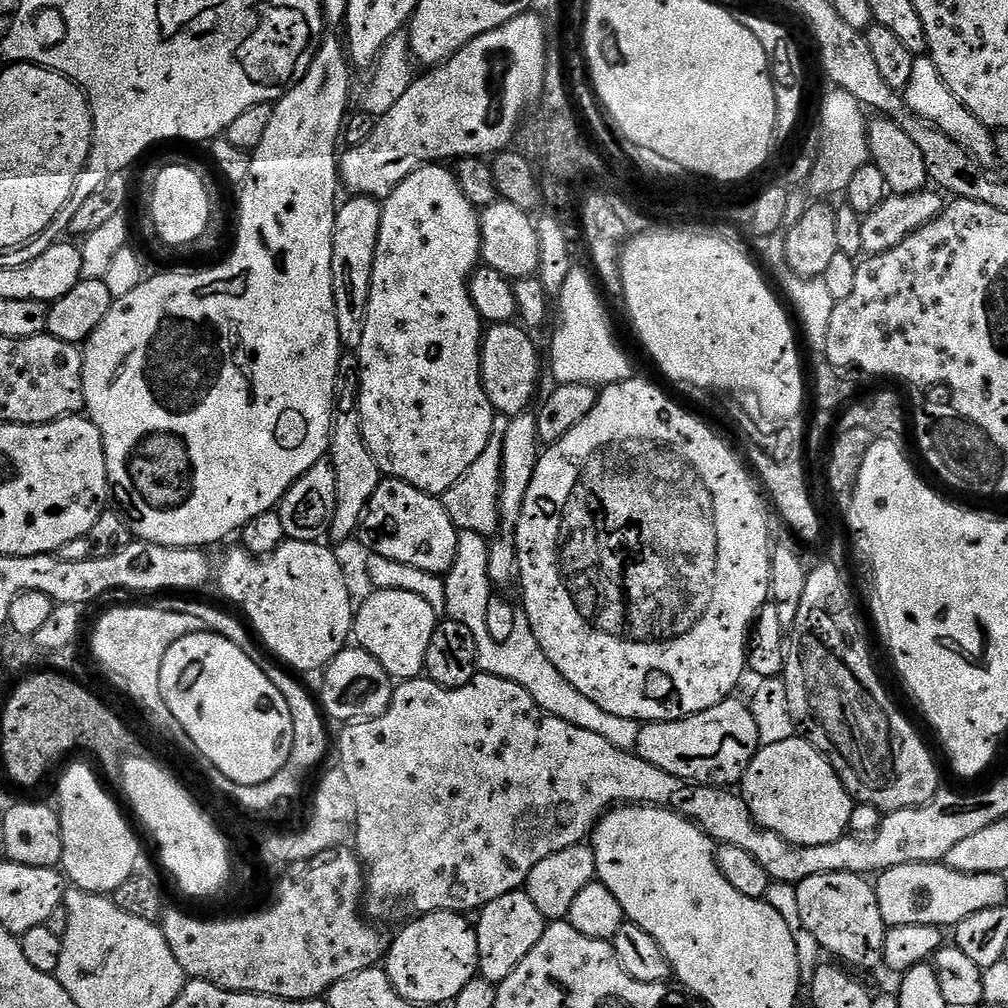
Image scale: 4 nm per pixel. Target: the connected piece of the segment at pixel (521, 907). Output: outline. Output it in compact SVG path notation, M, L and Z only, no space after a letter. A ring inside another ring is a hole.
M524 890L502 894L502 898L494 898L494 902L480 909L478 919L480 921L475 921L474 924L480 959L478 972L498 985L506 978L510 978L518 962L522 962L522 958L526 958L526 954L530 954L534 946L538 946L538 938L542 938L546 921L538 906L530 902L527 891Z

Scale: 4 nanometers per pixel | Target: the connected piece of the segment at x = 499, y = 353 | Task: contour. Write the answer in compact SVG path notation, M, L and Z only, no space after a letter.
M519 323L493 324L484 333L484 347L480 349L480 373L486 394L501 417L511 418L529 411L532 399L540 388L540 352L532 341L533 333Z

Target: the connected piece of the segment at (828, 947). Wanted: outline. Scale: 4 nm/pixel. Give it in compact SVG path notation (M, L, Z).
M831 872L806 878L801 884L796 885L798 914L802 914L802 926L806 926L806 930L814 934L825 953L830 952L834 955L831 957L850 966L854 964L858 968L879 969L884 963L884 943L889 926L884 923L882 912L879 910L875 887L864 880L867 879L859 872Z

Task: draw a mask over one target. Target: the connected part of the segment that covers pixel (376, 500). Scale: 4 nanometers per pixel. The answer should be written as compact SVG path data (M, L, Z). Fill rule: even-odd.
M384 478L364 511L358 538L373 556L393 559L394 562L443 577L458 558L460 532L450 514L446 514L443 499L426 494L401 480Z

